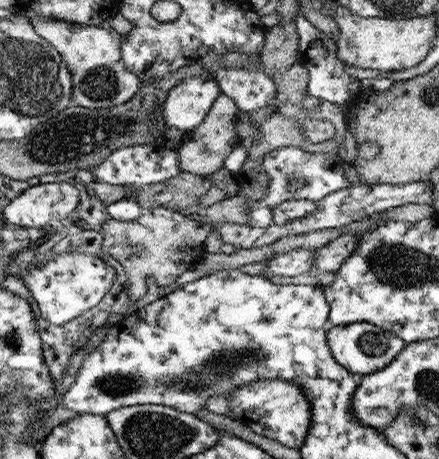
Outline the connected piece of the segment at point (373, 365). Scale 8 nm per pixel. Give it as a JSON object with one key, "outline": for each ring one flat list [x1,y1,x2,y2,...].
{"outline":[[366,322,334,326,327,331,327,343,331,347,331,355,335,357,348,372,369,375,387,367,405,350,407,341,402,340,387,329]]}

